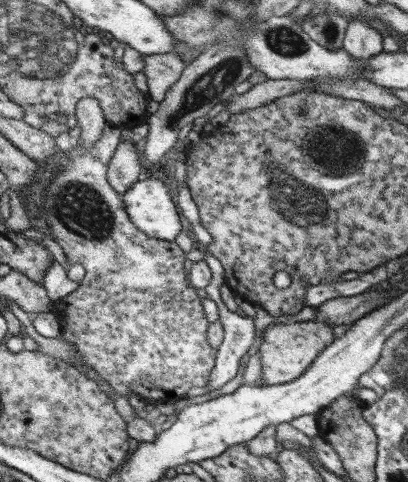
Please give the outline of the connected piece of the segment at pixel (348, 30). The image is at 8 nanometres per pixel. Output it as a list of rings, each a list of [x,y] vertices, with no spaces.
[[[352,18],[345,28],[341,48],[353,60],[368,60],[382,51],[382,39],[366,20]]]

